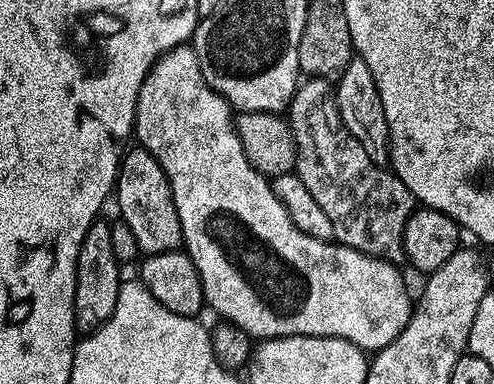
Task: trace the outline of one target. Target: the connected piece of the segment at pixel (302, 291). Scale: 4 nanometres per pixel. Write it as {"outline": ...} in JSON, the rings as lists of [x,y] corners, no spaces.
{"outline":[[[182,43],[167,48],[153,61],[139,91],[135,118],[135,137],[141,140],[138,141],[140,148],[147,150],[159,163],[159,167],[163,167],[163,171],[167,175],[181,219],[183,241],[189,258],[197,265],[201,281],[205,285],[206,302],[210,306],[214,305],[219,312],[227,316],[224,318],[227,318],[232,324],[245,330],[250,338],[294,337],[299,334],[305,334],[308,337],[342,337],[360,346],[363,350],[376,351],[384,345],[389,345],[405,330],[410,317],[415,312],[415,302],[413,303],[412,299],[409,298],[409,289],[405,286],[405,277],[396,269],[398,266],[394,262],[383,260],[382,257],[372,257],[366,253],[355,251],[346,245],[315,239],[311,235],[299,231],[299,227],[295,227],[295,223],[291,223],[291,215],[287,215],[283,203],[279,203],[270,178],[264,177],[258,169],[251,167],[251,163],[239,143],[237,132],[231,124],[231,106],[229,102],[224,101],[210,85],[205,84],[203,71],[199,67],[197,52],[193,50],[192,44]]]}

